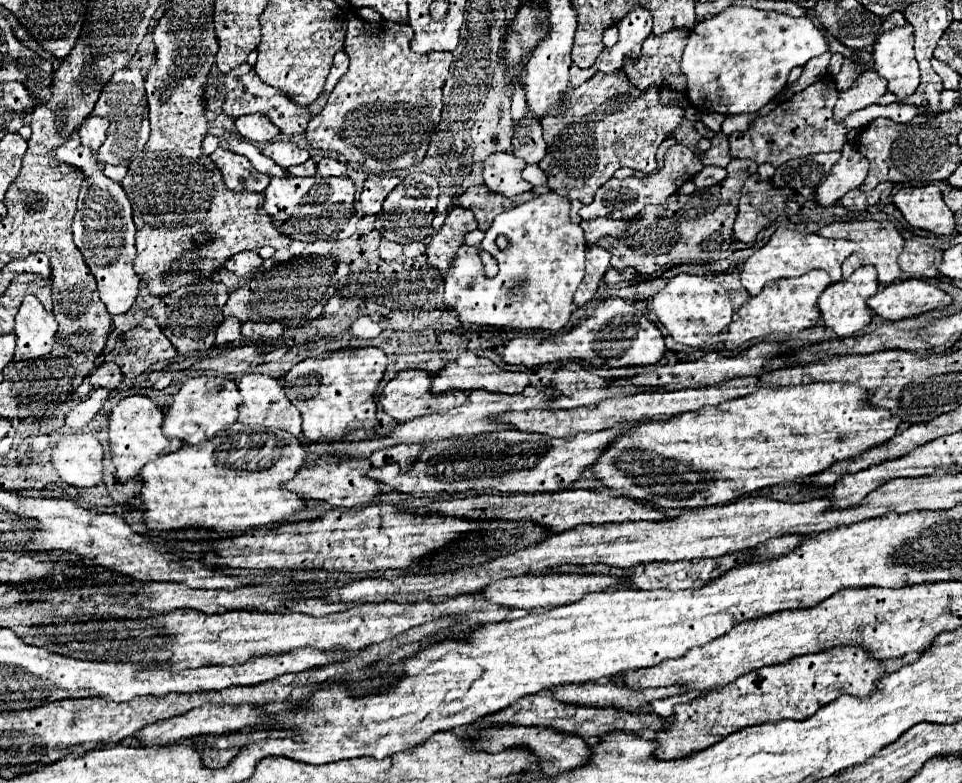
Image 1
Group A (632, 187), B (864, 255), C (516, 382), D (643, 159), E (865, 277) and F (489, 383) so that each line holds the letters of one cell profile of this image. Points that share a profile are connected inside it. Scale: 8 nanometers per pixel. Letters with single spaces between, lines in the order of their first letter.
A
B
C F
D
E

